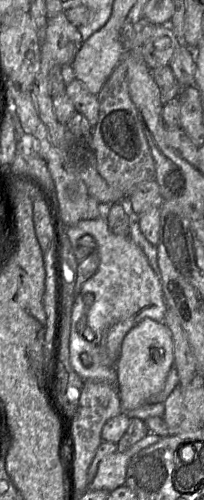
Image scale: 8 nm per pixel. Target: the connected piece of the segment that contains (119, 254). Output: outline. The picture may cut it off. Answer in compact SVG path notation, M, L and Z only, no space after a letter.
M105 216L93 220L81 220L76 225L66 227L66 234L74 250L78 247L81 237L92 236L97 243L97 252L100 257L97 272L82 285L72 308L69 337L70 364L72 367L82 364L81 354L86 353L89 355L92 365L115 366L117 371L122 342L129 331L146 318L164 322L167 305L160 276L150 266L142 249L130 237L116 235L109 229Z

